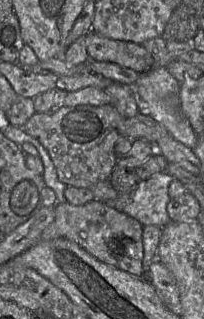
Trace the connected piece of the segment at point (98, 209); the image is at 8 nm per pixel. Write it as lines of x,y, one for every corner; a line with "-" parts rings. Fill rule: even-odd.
97,200
81,206
74,206
68,202
56,203
53,207
55,218
44,229
39,241
56,238
72,240
99,261
132,275
143,276
146,267
143,265
141,223

